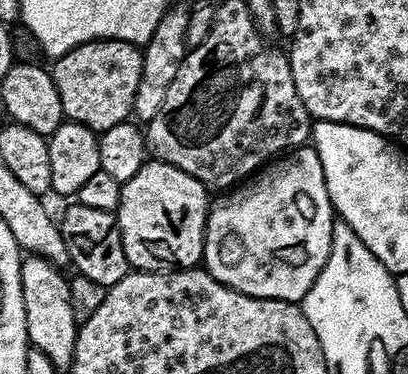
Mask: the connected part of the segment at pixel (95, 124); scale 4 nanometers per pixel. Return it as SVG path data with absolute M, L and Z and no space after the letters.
M101 38L95 42L83 42L61 58L55 59L50 73L58 88L58 100L62 100L62 108L67 121L77 122L86 128L103 132L114 128L114 124L129 121L134 104L134 92L138 92L138 80L142 80L142 64L144 56L139 46L131 42L123 42L117 38Z

